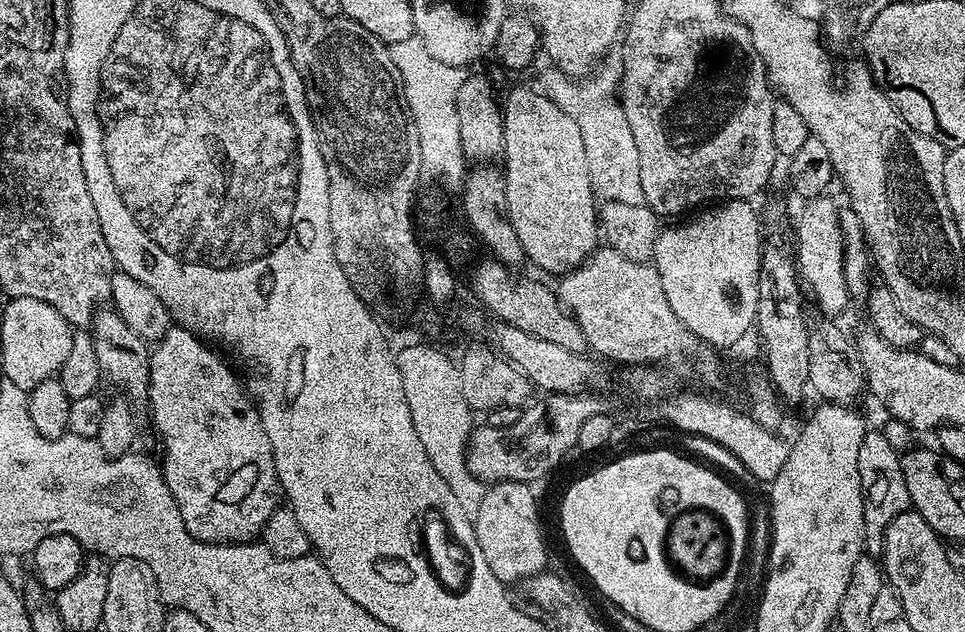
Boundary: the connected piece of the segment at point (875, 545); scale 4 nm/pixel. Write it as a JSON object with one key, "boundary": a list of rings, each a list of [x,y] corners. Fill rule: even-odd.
{"boundary":[[[880,430],[865,431],[862,438],[862,446],[858,446],[858,478],[862,482],[862,518],[864,519],[864,552],[877,558],[884,555],[884,539],[886,530],[898,514],[909,511],[910,494],[906,490],[906,478],[902,474],[900,465],[901,453],[890,446],[886,435]]]}

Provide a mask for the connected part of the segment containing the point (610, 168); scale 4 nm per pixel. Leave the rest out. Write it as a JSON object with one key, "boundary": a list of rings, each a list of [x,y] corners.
{"boundary":[[[604,62],[594,74],[581,80],[569,78],[559,70],[551,71],[544,76],[542,91],[566,114],[570,114],[574,122],[578,122],[578,130],[582,130],[582,146],[586,146],[593,193],[601,201],[644,203],[642,174],[638,174],[638,146],[634,146],[634,134],[630,134],[630,122],[626,122],[618,95],[621,69]]]}

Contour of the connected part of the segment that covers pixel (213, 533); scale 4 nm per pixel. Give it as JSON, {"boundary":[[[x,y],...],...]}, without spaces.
{"boundary":[[[169,328],[161,340],[155,341],[148,357],[146,404],[152,407],[152,424],[164,447],[164,485],[170,490],[188,533],[203,544],[246,544],[263,533],[270,514],[281,507],[282,493],[262,418],[241,377],[232,373],[231,366],[219,354],[188,329]]]}

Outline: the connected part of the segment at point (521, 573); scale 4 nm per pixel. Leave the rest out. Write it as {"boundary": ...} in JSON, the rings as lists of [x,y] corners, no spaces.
{"boundary":[[[513,480],[499,481],[487,489],[474,514],[476,537],[478,546],[482,546],[482,558],[486,558],[486,566],[502,582],[519,582],[532,576],[539,576],[545,571],[548,552],[544,549],[544,532],[540,529],[540,508],[536,505],[536,496],[531,492],[531,487],[522,482]]]}

